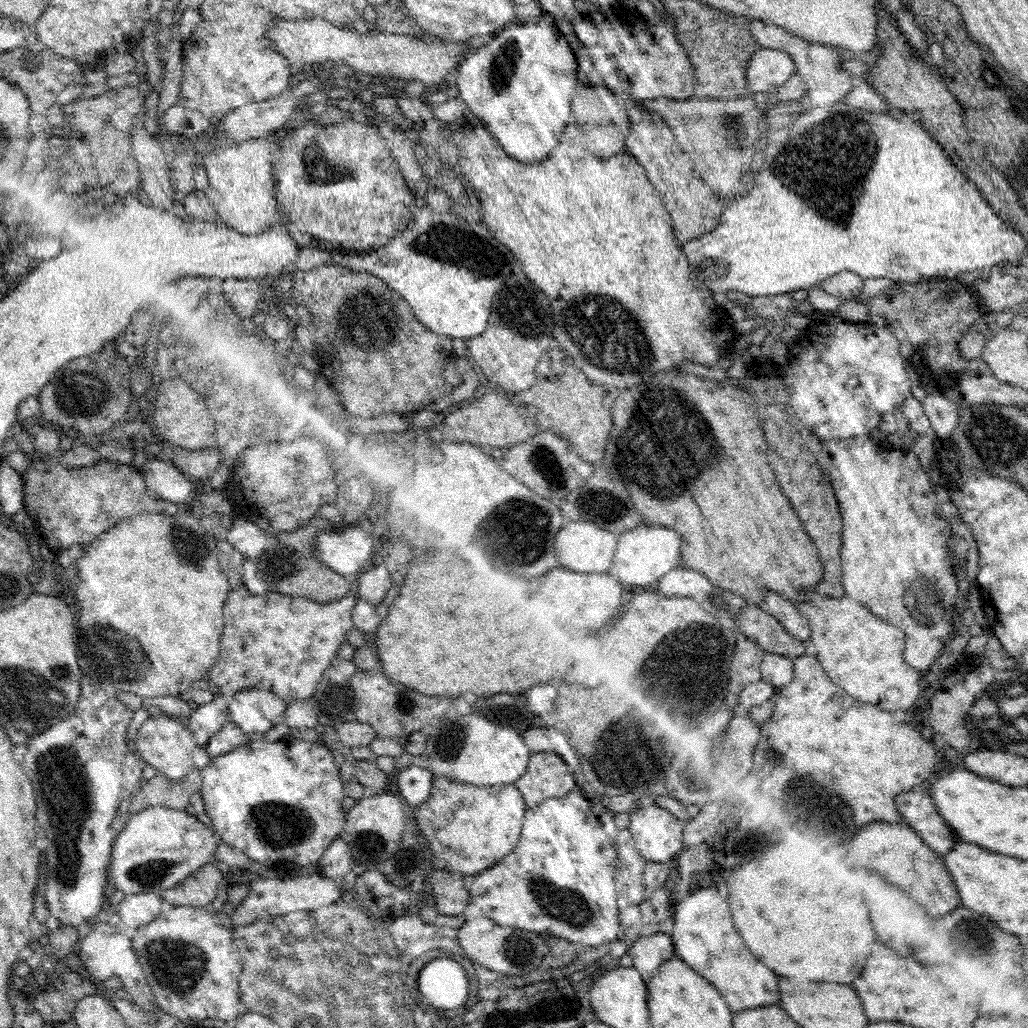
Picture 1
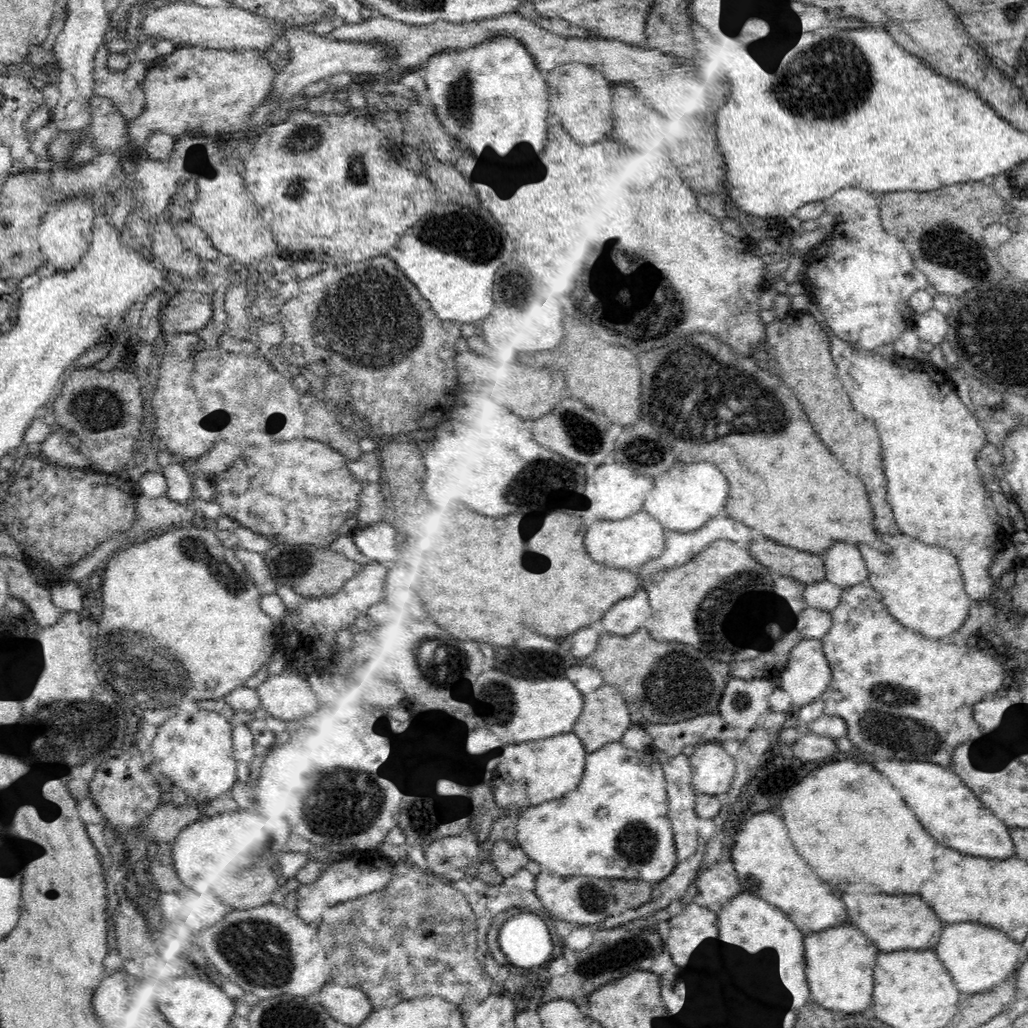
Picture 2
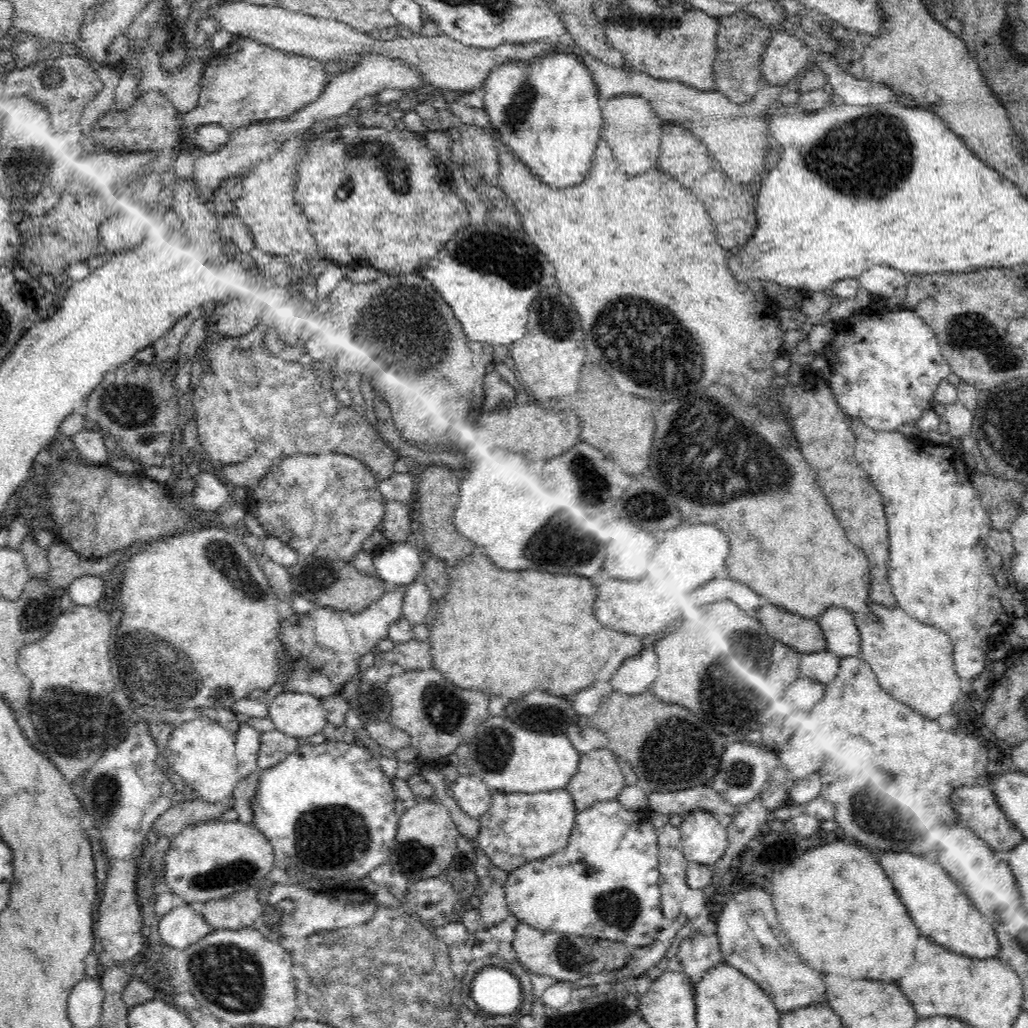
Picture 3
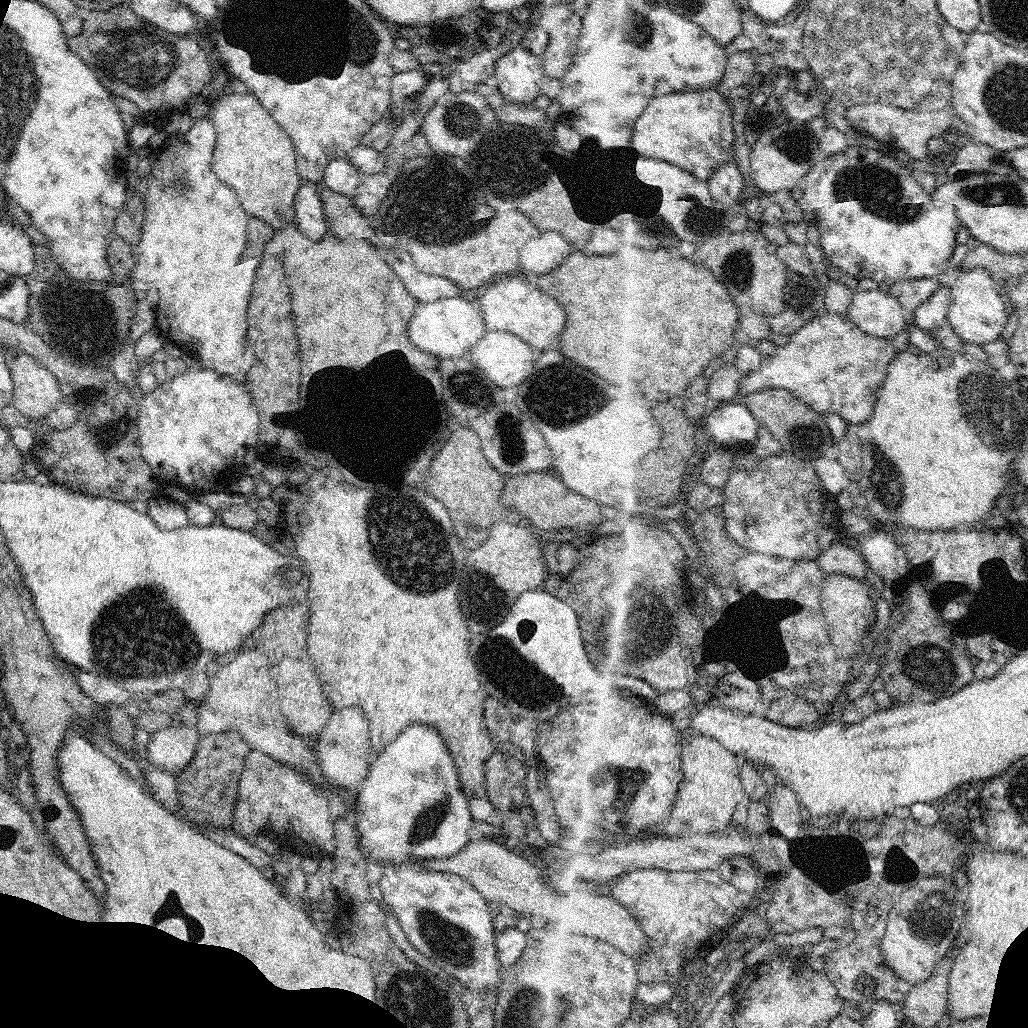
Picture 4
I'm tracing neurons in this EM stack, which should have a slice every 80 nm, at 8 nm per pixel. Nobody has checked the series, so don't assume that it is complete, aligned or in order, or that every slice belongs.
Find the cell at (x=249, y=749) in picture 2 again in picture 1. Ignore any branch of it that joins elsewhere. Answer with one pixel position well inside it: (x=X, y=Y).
(x=205, y=721)

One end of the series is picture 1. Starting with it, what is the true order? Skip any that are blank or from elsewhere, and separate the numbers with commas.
1, 4, 3, 2

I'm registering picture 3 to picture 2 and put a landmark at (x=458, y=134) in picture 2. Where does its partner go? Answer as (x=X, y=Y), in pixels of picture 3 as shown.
(x=511, y=158)

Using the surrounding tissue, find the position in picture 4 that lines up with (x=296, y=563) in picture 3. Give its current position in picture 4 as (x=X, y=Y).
(x=823, y=457)

